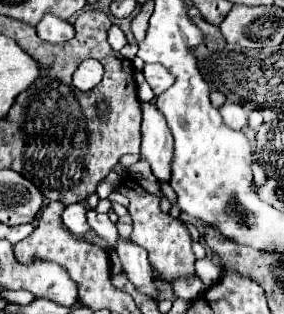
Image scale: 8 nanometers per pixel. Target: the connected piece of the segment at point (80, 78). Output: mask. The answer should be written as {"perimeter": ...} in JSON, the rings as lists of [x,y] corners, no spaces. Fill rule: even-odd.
{"perimeter":[[[96,59],[83,61],[72,77],[73,87],[80,91],[88,91],[94,88],[103,78],[103,65]]]}

